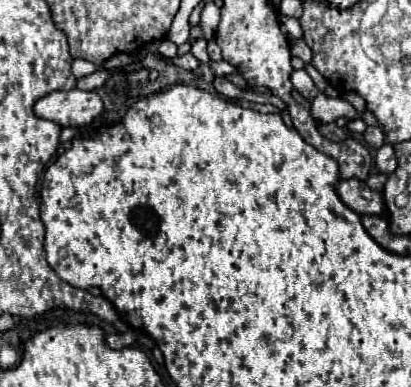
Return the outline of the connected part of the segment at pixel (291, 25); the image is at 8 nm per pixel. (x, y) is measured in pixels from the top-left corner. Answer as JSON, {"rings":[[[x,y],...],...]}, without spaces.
{"rings":[[[282,16],[282,24],[280,24],[282,32],[288,36],[288,38],[302,38],[302,26],[296,18],[288,18],[288,16]]]}

